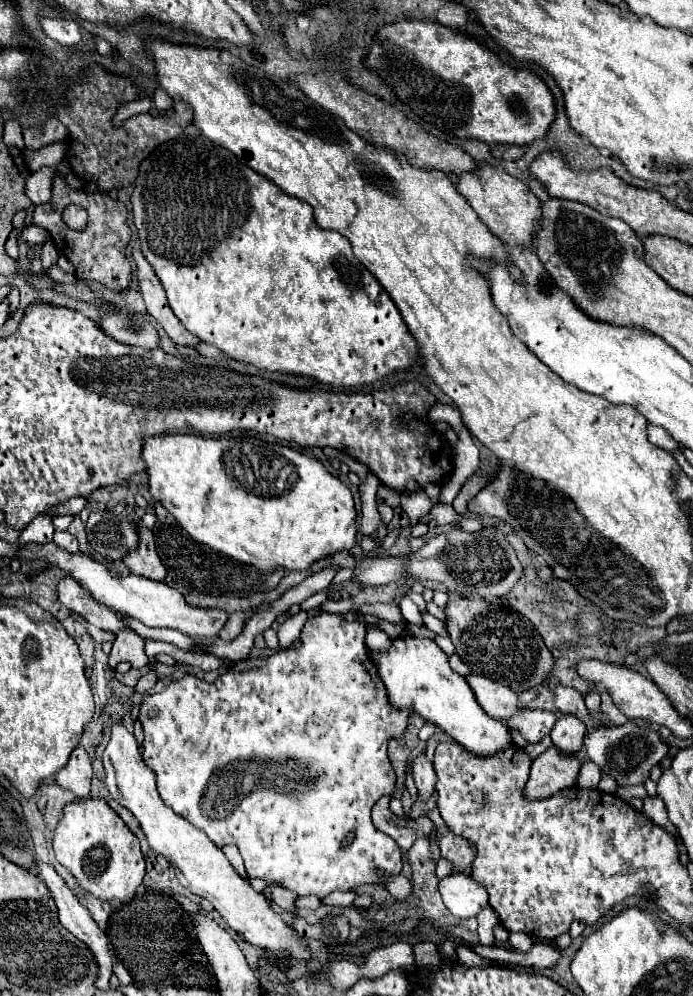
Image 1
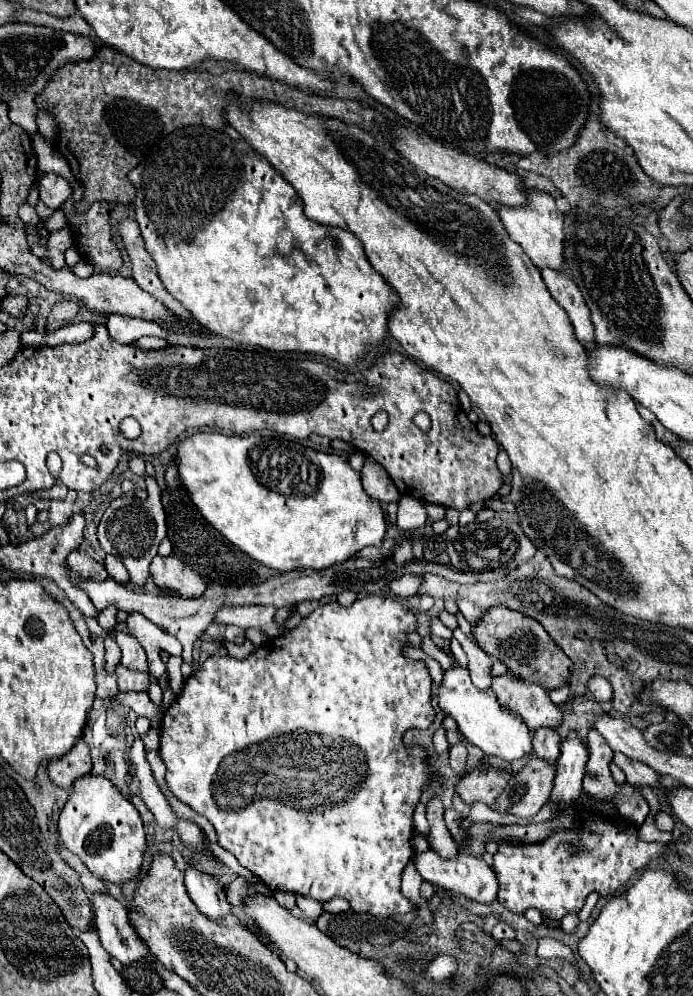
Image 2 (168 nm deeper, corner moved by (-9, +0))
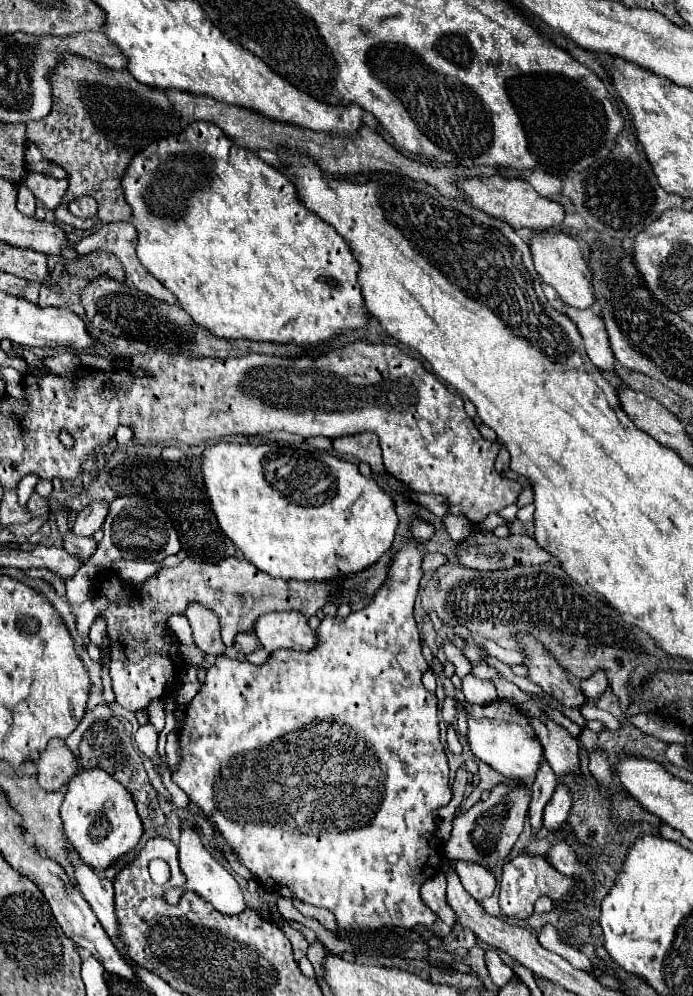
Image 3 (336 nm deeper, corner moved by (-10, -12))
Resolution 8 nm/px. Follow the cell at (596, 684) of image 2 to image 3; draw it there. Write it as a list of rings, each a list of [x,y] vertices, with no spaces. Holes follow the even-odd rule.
[[[597,672],[593,678],[581,680],[581,682],[579,682],[579,688],[581,688],[581,692],[583,692],[589,700],[597,700],[597,698],[607,690],[605,672]]]

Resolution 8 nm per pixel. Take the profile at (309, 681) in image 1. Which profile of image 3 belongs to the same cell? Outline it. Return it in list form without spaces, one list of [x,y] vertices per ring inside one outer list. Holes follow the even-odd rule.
[[[415,520],[413,526],[411,526],[411,538],[413,542],[405,544],[397,554],[395,554],[395,560],[391,562],[391,568],[389,568],[389,578],[385,580],[385,586],[381,586],[381,590],[375,594],[375,598],[371,600],[371,604],[359,612],[353,612],[351,616],[347,618],[339,618],[339,616],[325,616],[319,624],[319,628],[315,630],[317,634],[317,644],[313,650],[307,650],[307,652],[301,652],[301,650],[289,650],[289,648],[281,648],[277,652],[273,652],[267,662],[263,666],[257,666],[257,664],[251,664],[251,662],[245,662],[245,660],[233,660],[233,658],[227,658],[227,656],[219,656],[215,660],[215,664],[207,670],[207,682],[201,686],[201,690],[197,692],[197,696],[191,700],[191,704],[187,706],[185,710],[185,716],[181,720],[181,728],[177,730],[179,734],[179,748],[181,748],[181,764],[177,766],[177,770],[173,772],[173,782],[189,796],[191,802],[195,802],[203,814],[217,826],[219,834],[223,836],[223,840],[227,842],[229,850],[233,850],[233,854],[237,856],[237,860],[257,878],[257,882],[265,888],[265,890],[273,890],[273,892],[289,892],[291,898],[297,898],[305,904],[311,904],[311,906],[321,906],[321,908],[327,908],[335,914],[337,918],[337,924],[343,926],[343,928],[381,928],[381,926],[401,926],[401,928],[415,928],[415,926],[431,926],[437,916],[421,902],[421,896],[419,896],[419,888],[423,886],[423,882],[431,876],[431,874],[437,874],[439,872],[439,866],[441,866],[441,858],[445,856],[443,852],[443,844],[439,838],[435,838],[435,844],[433,844],[433,816],[435,812],[441,808],[441,806],[447,806],[451,802],[451,788],[449,788],[449,766],[447,766],[447,758],[445,758],[445,752],[443,752],[443,746],[439,742],[439,724],[437,724],[437,698],[435,694],[431,694],[423,682],[421,682],[421,676],[423,672],[429,668],[427,660],[423,664],[423,654],[421,654],[421,636],[419,636],[419,630],[417,630],[417,622],[413,618],[413,604],[415,604],[415,596],[417,596],[417,590],[419,590],[419,580],[423,578],[423,570],[421,570],[421,550],[417,548],[417,540],[427,540],[433,536],[433,528],[421,520]]]

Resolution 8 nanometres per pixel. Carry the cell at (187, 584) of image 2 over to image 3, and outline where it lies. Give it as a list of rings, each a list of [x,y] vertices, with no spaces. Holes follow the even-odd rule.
[[[191,604],[185,608],[183,616],[189,620],[195,646],[201,652],[213,654],[213,656],[225,654],[225,644],[221,640],[221,624],[217,614],[213,614],[209,608],[201,604]]]

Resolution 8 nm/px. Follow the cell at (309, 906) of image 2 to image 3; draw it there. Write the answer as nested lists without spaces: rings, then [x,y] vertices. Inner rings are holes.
[[[318,940],[311,943],[307,950],[306,956],[313,965],[318,980],[323,979],[323,958],[325,952],[324,946]]]

